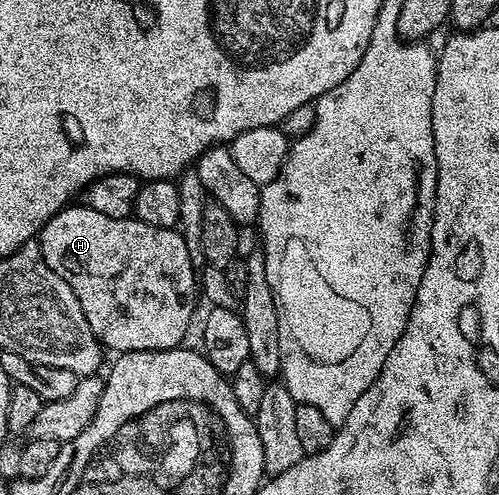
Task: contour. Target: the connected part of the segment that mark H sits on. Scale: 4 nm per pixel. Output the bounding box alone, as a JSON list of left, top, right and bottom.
[38,204,198,352]

